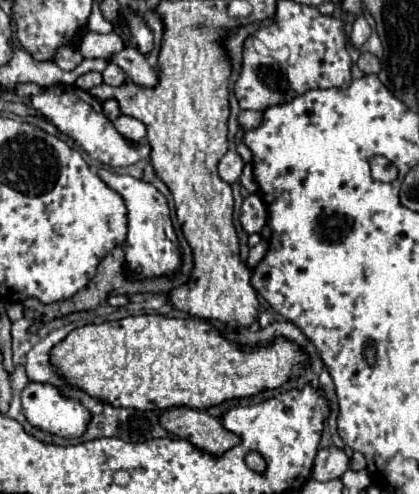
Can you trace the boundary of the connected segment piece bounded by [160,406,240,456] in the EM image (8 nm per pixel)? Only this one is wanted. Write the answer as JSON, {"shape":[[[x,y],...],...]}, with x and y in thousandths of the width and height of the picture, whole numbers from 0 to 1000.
{"shape":[[[444,822],[391,830],[382,838],[382,858],[396,866],[396,874],[453,891],[468,907],[511,923],[535,919],[573,895],[573,887],[544,874],[520,846]]]}

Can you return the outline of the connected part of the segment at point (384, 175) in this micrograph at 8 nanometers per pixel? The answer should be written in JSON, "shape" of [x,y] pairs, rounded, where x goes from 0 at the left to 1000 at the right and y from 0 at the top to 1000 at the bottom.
{"shape":[[[893,316],[883,324],[883,340],[888,340],[888,356],[907,368],[940,368],[945,356],[950,356],[945,336],[916,316]]]}

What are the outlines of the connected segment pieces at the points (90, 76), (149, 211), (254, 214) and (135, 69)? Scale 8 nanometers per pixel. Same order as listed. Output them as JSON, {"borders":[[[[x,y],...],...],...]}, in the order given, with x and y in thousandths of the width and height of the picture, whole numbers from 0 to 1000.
{"borders":[[[[210,146],[181,162],[181,174],[196,182],[215,182],[215,178],[239,174],[239,170],[243,170],[243,150],[234,150],[234,146]]],[[[234,340],[229,352],[239,364],[277,385],[305,425],[305,482],[296,490],[296,510],[301,510],[301,543],[315,563],[363,563],[363,559],[411,559],[430,534],[434,534],[434,506],[420,482],[420,470],[406,449],[406,425],[396,401],[353,368],[325,364],[315,356],[286,356],[263,344]]],[[[616,393],[582,403],[573,427],[573,451],[589,474],[621,472],[637,451],[635,415]]],[[[301,93],[291,105],[272,109],[263,126],[282,130],[320,170],[339,170],[344,178],[368,178],[368,170],[377,170],[377,150],[325,97]]]]}

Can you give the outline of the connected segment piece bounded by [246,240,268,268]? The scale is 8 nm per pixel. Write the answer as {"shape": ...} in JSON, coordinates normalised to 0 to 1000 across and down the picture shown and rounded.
{"shape":[[[621,490],[621,494],[611,494],[601,506],[597,506],[597,514],[592,514],[592,543],[606,543],[621,526],[625,526],[625,518],[635,514],[635,506],[640,506],[640,490]]]}

